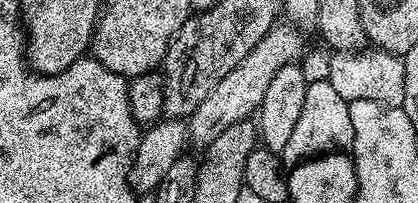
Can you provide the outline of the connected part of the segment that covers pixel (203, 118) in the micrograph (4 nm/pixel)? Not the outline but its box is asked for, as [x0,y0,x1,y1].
[187,21,302,149]

